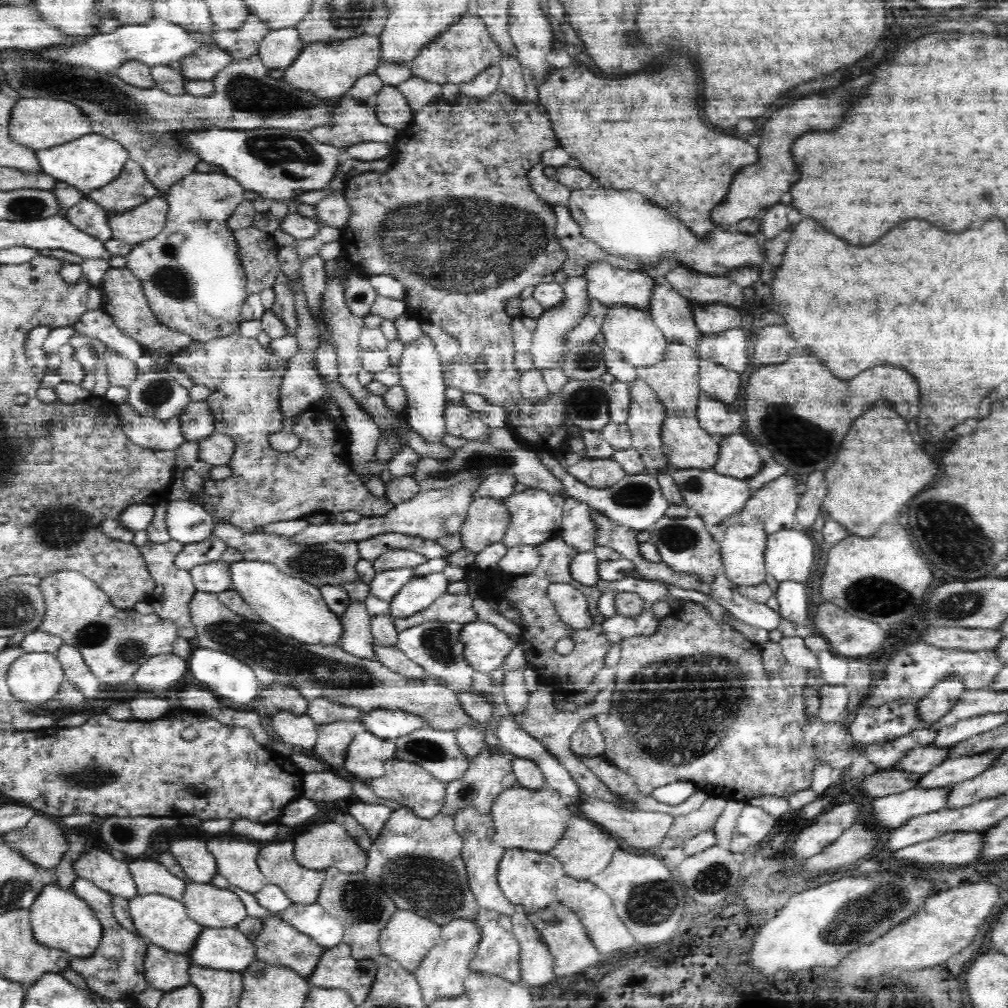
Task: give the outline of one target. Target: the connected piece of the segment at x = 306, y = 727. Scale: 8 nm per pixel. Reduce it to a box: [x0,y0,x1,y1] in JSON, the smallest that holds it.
[271,711,318,751]

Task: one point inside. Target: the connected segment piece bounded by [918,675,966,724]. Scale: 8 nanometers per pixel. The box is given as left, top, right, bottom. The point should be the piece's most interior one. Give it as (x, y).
(944, 695)

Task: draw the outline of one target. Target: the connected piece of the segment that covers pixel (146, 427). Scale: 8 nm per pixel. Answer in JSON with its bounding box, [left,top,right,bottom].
[116,402,186,451]

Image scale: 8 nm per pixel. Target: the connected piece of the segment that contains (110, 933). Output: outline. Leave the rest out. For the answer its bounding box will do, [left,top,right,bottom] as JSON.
[69,877,148,1003]

